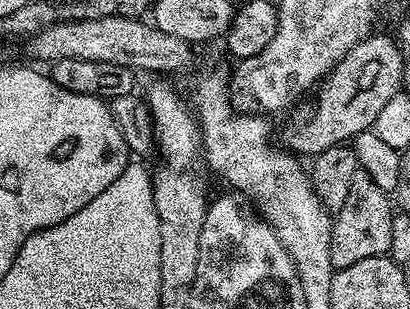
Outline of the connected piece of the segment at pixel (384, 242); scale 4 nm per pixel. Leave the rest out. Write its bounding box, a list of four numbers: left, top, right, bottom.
[331,170,393,270]

